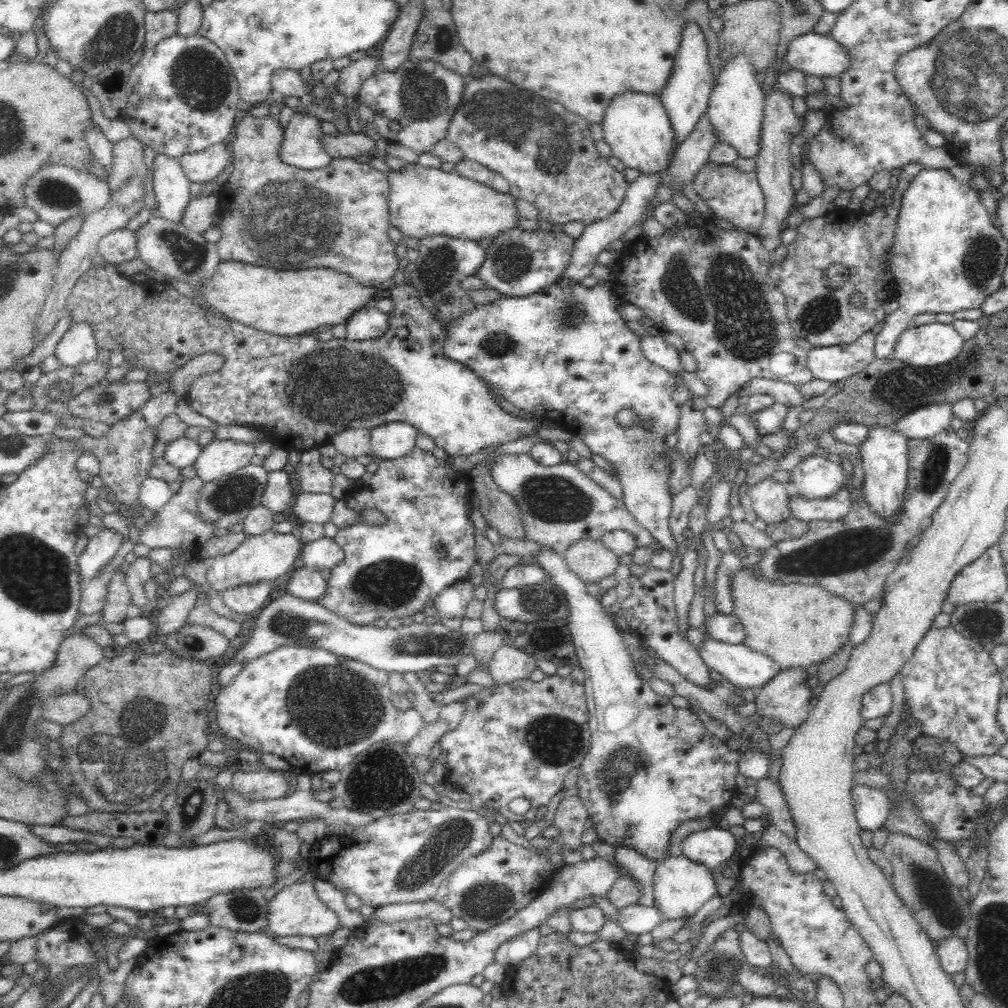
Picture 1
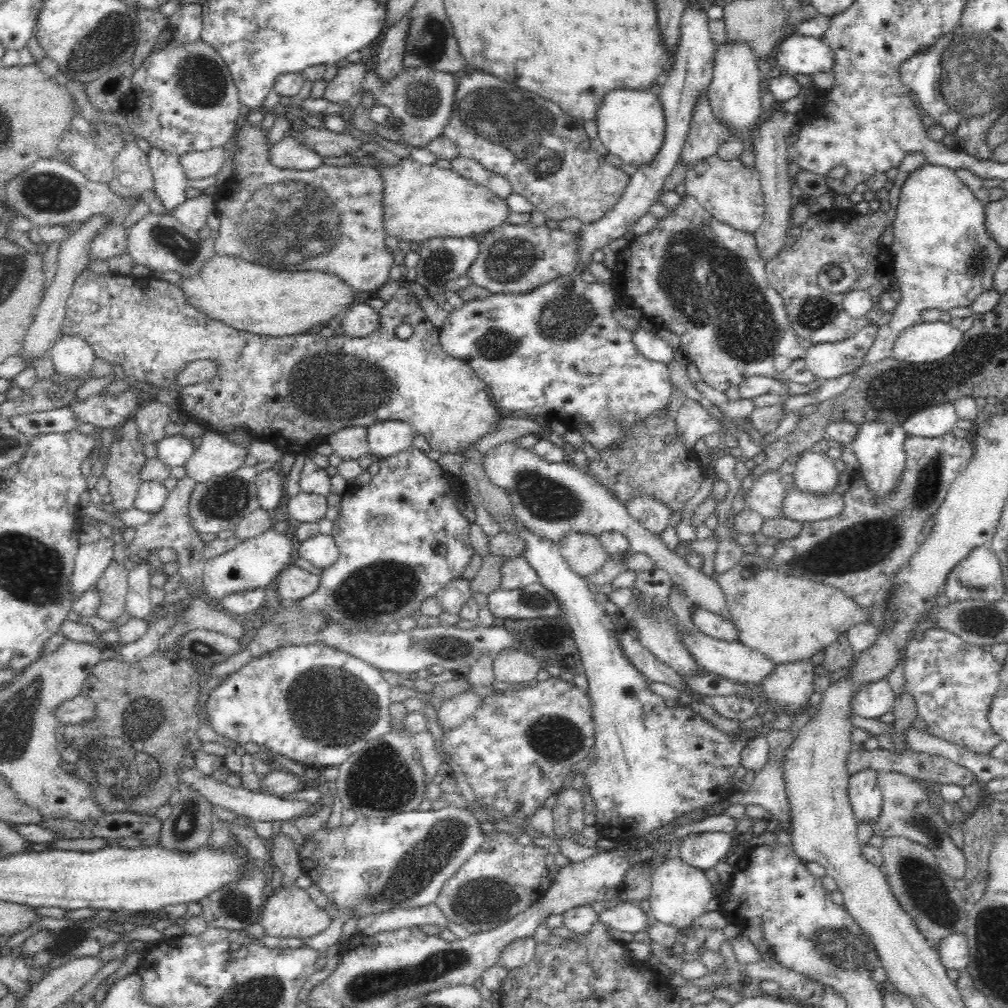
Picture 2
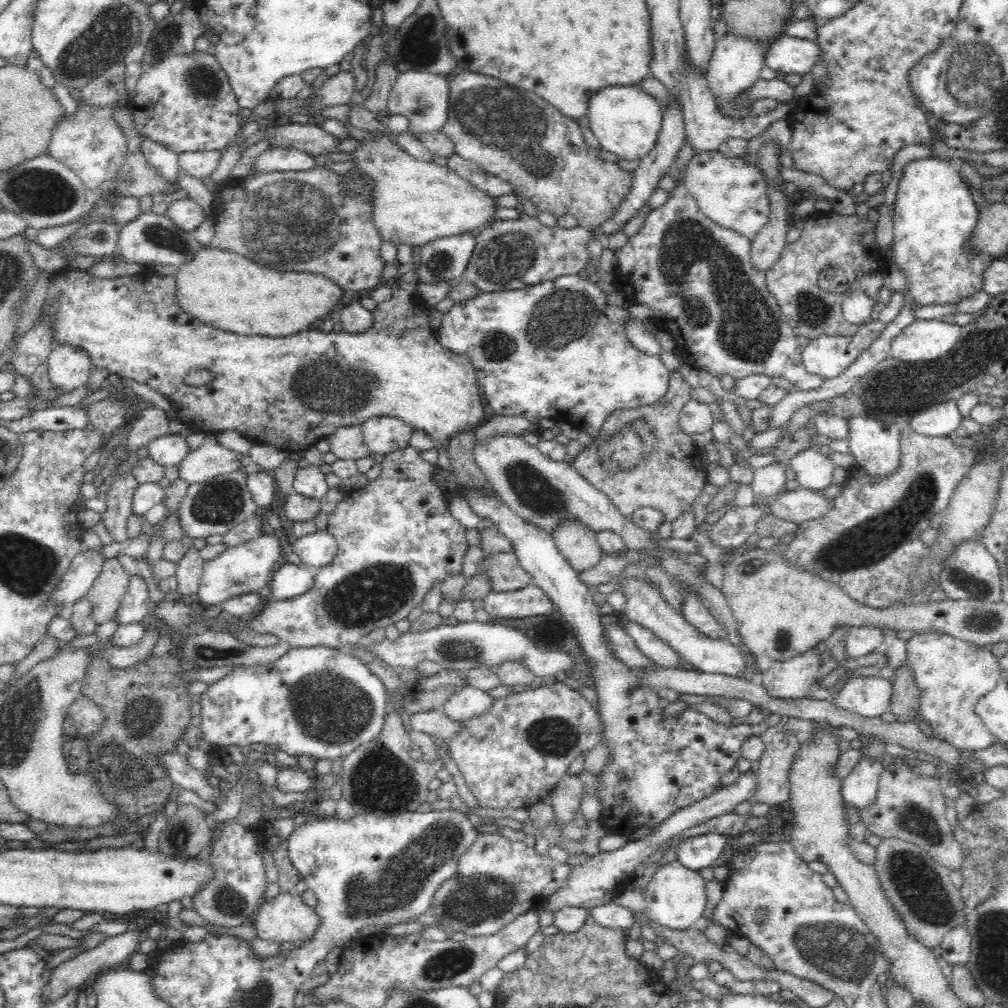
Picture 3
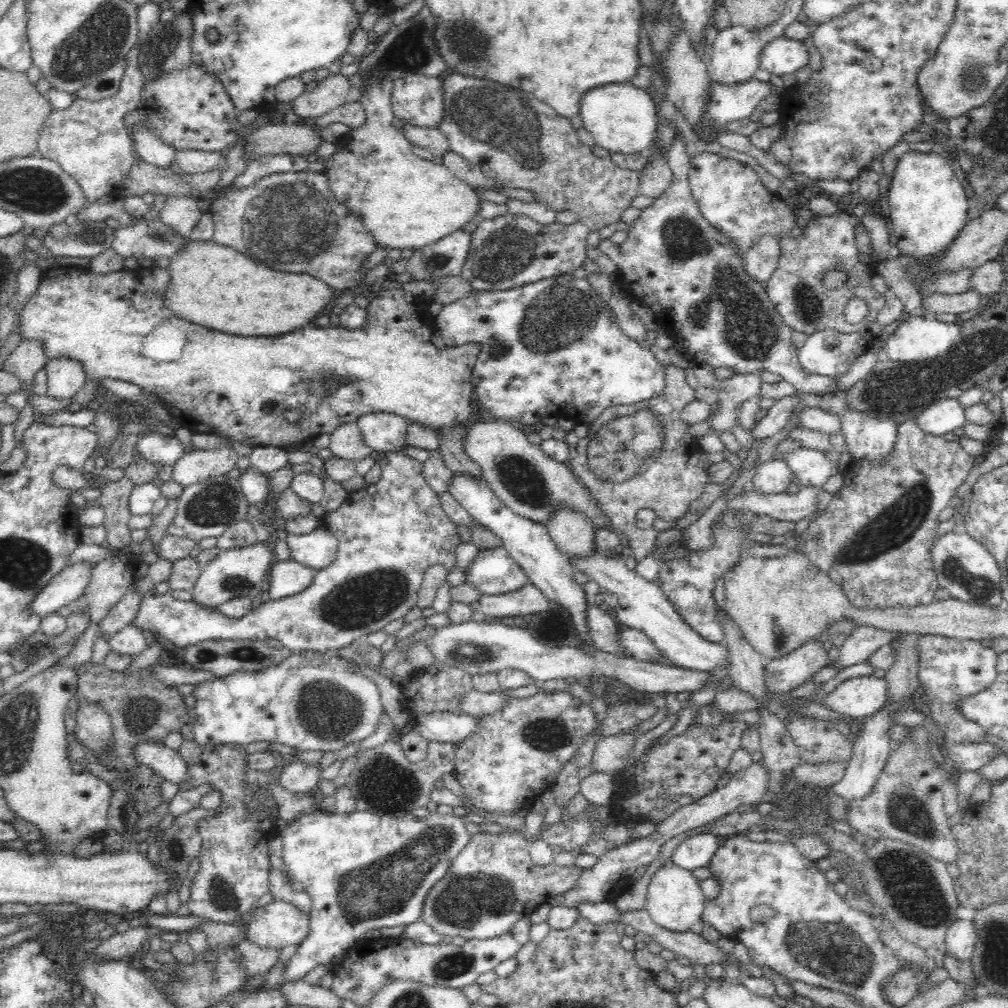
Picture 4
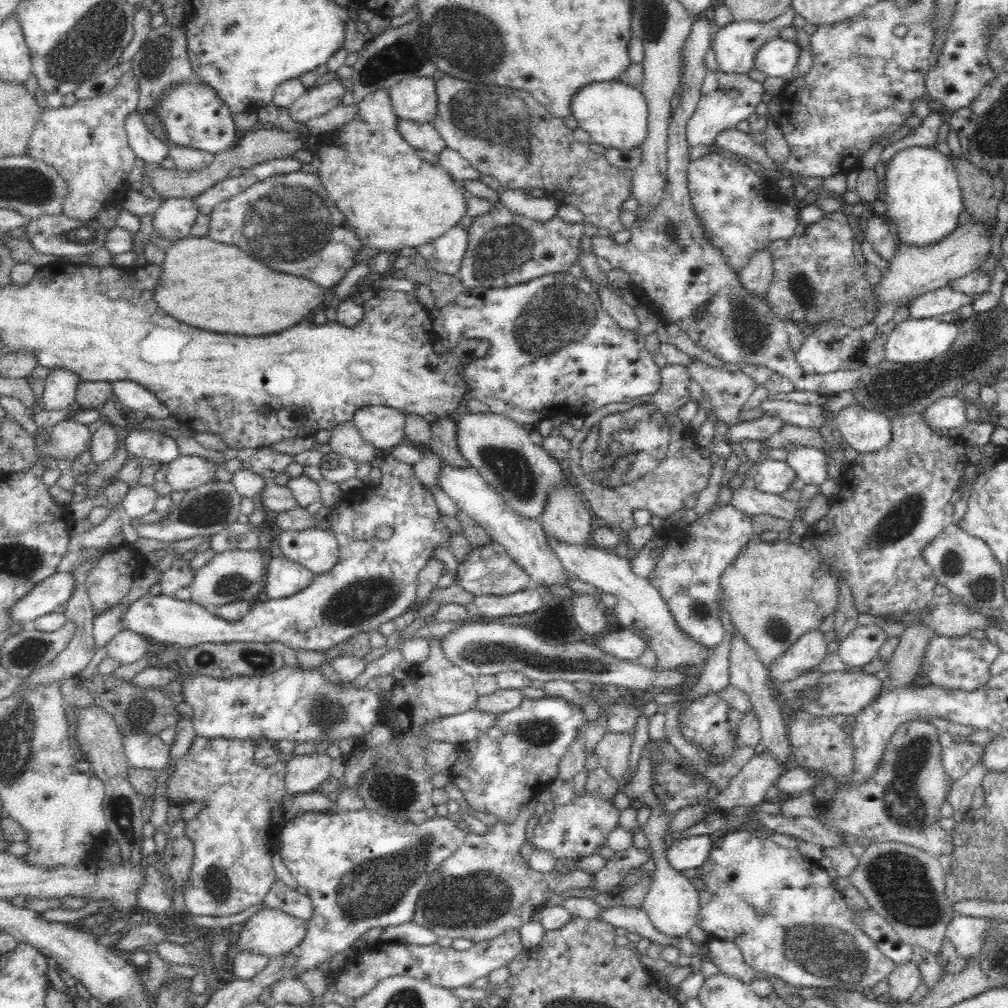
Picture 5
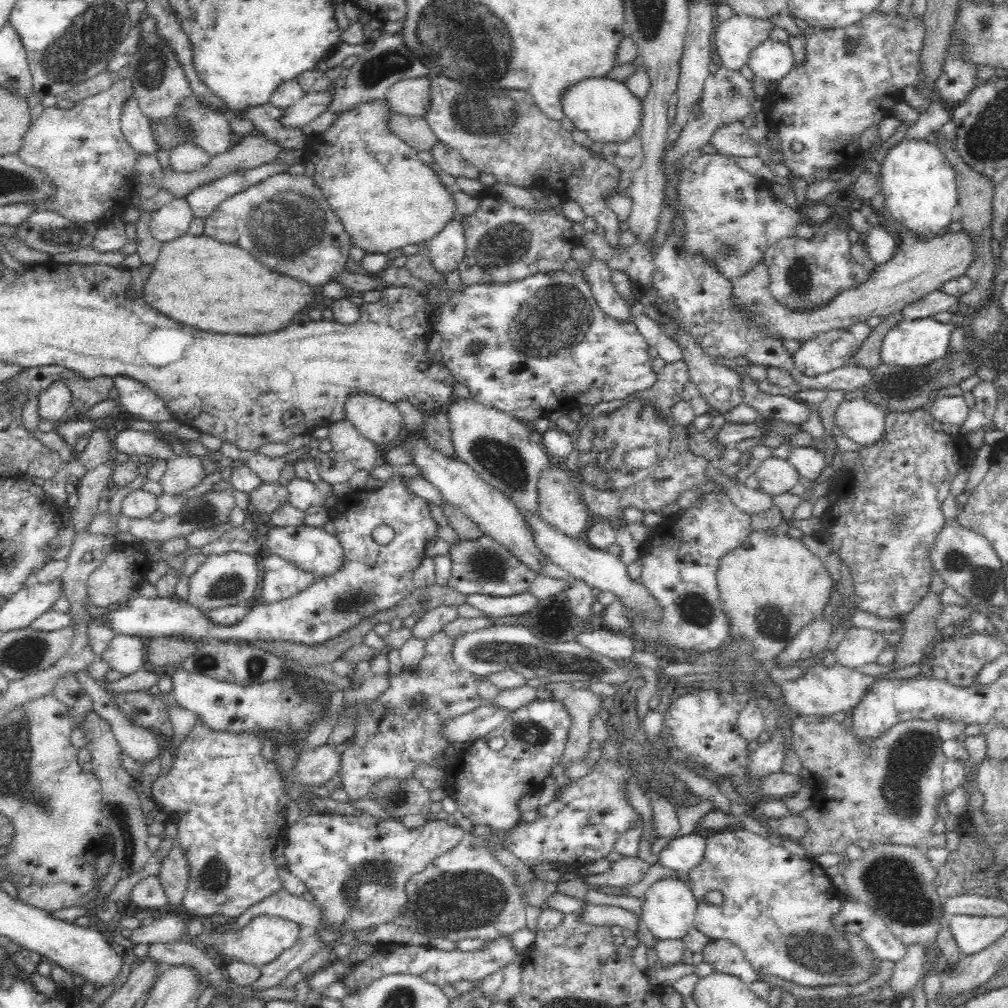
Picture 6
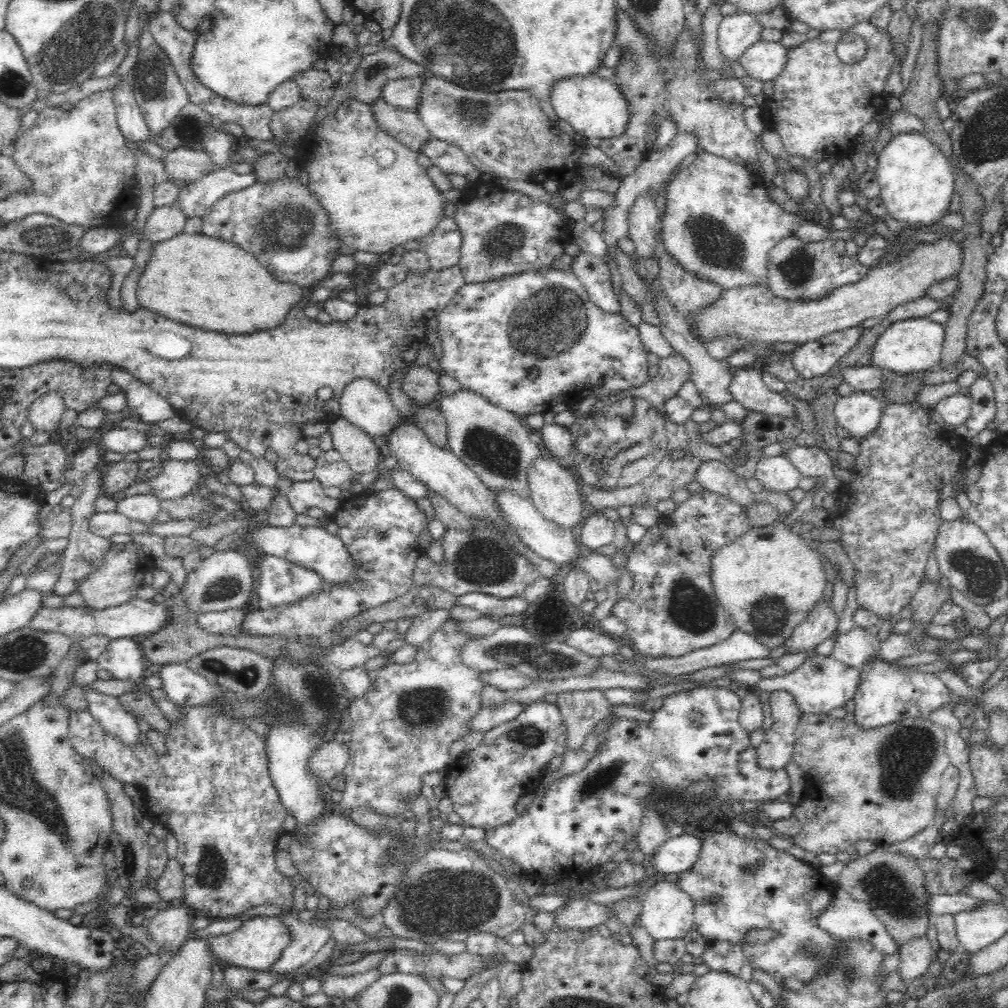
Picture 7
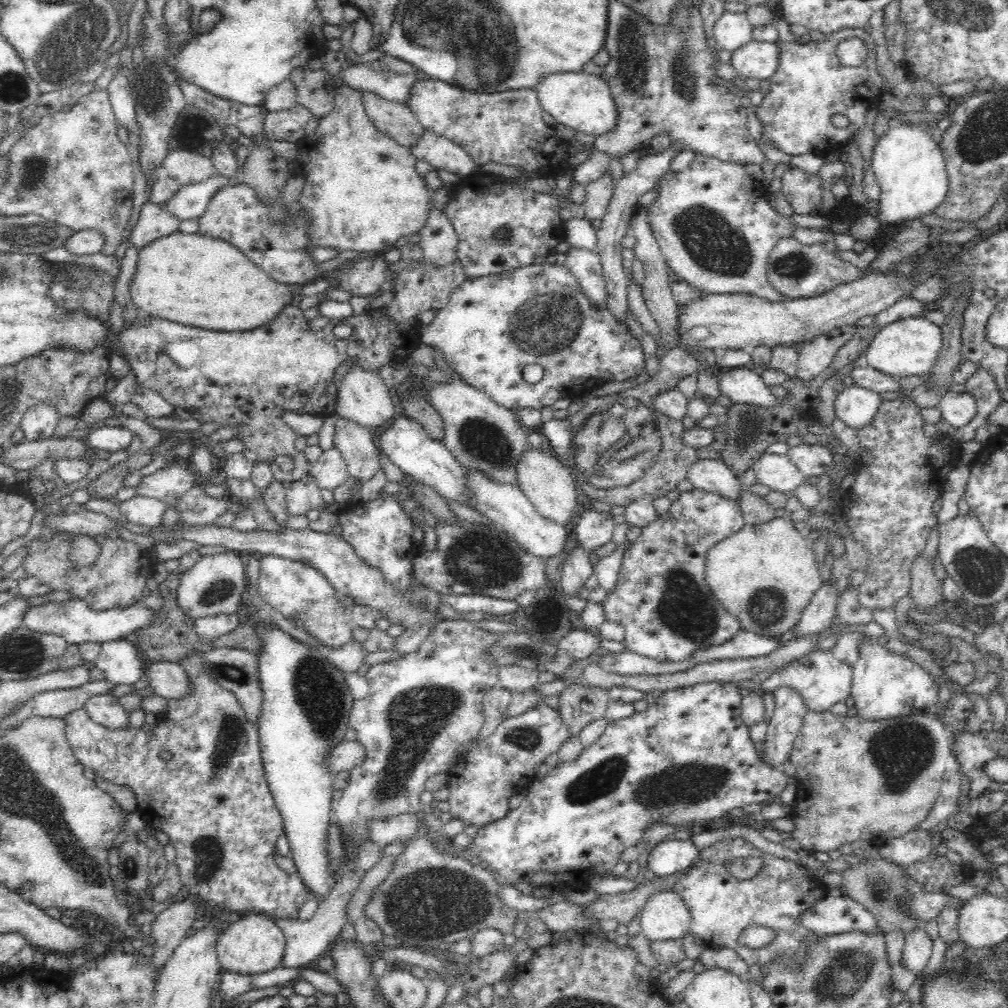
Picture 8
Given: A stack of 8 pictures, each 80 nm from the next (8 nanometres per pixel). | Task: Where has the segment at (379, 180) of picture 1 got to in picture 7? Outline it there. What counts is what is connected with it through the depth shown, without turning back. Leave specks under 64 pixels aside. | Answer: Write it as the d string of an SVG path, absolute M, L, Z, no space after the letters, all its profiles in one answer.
M282 177L271 183L254 183L242 190L234 190L212 204L202 219L201 233L237 244L250 253L274 278L292 282L300 287L320 284L331 272L332 260L338 256L336 250L342 246L334 239L332 228L328 227L328 213L324 213L314 193L308 193L308 185L301 184L296 177Z

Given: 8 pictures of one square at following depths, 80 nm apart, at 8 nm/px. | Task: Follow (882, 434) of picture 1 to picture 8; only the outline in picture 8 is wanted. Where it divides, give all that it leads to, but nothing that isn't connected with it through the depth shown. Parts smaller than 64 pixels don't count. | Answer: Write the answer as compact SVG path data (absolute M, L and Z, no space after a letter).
M852 381L844 386L834 402L835 416L852 428L862 428L875 418L882 399L879 393Z

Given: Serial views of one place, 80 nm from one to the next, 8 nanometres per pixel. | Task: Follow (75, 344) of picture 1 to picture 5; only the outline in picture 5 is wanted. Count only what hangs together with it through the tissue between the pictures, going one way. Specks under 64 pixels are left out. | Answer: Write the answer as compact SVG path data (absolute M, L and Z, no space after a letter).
M54 367L44 380L42 409L64 411L75 401L76 386L81 378L64 368Z

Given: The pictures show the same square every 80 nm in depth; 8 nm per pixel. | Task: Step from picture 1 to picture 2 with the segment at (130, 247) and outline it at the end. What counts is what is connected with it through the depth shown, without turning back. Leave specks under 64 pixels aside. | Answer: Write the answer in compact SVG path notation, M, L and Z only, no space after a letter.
M110 222L96 232L96 236L90 242L90 254L97 259L112 258L126 252L126 228L121 222Z

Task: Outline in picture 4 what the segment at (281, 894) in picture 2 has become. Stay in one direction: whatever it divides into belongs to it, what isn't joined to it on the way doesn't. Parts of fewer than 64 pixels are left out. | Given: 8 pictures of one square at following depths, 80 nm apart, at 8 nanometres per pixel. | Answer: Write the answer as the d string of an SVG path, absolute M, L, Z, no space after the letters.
M272 901L247 916L246 939L260 948L277 951L299 945L310 932L309 914L284 901Z

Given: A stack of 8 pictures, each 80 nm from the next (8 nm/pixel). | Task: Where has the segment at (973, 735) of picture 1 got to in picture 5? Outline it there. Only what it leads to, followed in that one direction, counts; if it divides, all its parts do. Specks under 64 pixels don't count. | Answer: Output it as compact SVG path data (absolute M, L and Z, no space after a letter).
M967 634L964 636L934 635L922 659L920 679L950 690L976 690L991 679L988 673L990 664L1001 652L1000 647L987 638L976 639Z

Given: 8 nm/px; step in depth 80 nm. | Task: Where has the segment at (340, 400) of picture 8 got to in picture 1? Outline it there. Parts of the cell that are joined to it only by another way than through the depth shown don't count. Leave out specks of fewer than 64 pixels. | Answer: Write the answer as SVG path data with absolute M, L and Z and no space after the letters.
M406 422L375 426L370 429L371 455L377 460L400 458L415 447L418 435L418 429Z

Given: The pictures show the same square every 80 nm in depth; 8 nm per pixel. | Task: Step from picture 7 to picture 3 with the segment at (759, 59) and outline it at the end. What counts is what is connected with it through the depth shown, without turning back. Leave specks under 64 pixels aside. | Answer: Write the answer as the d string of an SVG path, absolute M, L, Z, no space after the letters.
M786 34L773 39L765 48L763 55L764 66L782 75L802 76L820 59L820 50L815 40L802 40Z

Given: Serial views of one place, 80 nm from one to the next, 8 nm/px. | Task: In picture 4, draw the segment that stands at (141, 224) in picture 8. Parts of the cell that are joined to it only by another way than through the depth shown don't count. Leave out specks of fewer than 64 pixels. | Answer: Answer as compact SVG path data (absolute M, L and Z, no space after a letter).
M172 195L166 198L158 219L178 235L188 237L194 225L200 220L201 214L202 210L198 207L196 197Z

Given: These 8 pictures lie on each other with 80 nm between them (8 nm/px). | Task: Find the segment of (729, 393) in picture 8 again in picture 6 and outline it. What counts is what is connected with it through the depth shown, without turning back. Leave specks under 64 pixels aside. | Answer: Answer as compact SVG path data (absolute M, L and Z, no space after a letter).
M739 373L740 395L743 403L752 407L758 415L764 419L777 419L790 424L802 424L807 422L810 410L782 395L771 395L760 390L760 381L755 380L748 373Z

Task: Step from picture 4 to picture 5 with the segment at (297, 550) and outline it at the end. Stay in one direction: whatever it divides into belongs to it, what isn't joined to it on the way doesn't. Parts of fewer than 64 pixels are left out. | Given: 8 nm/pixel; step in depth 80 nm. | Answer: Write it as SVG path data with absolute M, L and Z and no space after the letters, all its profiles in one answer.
M318 526L306 530L273 529L281 555L297 562L314 574L330 572L340 558L340 546L334 533Z

